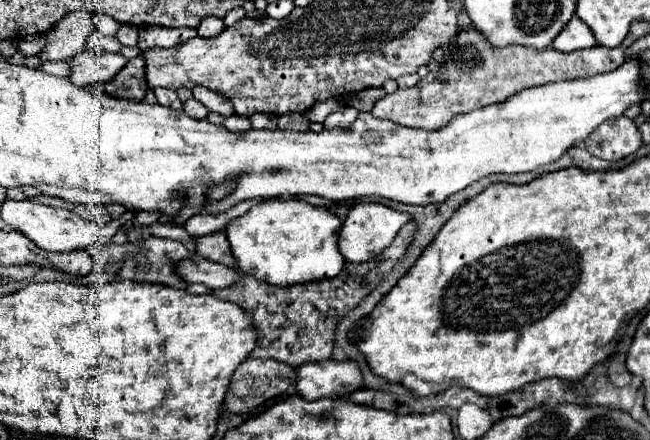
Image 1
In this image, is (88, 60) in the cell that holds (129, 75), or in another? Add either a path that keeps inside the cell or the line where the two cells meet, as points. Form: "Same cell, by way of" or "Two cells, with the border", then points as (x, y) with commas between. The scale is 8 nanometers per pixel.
Two cells, with the border (89, 87), (94, 83), (106, 83), (108, 80), (113, 79), (128, 61)

